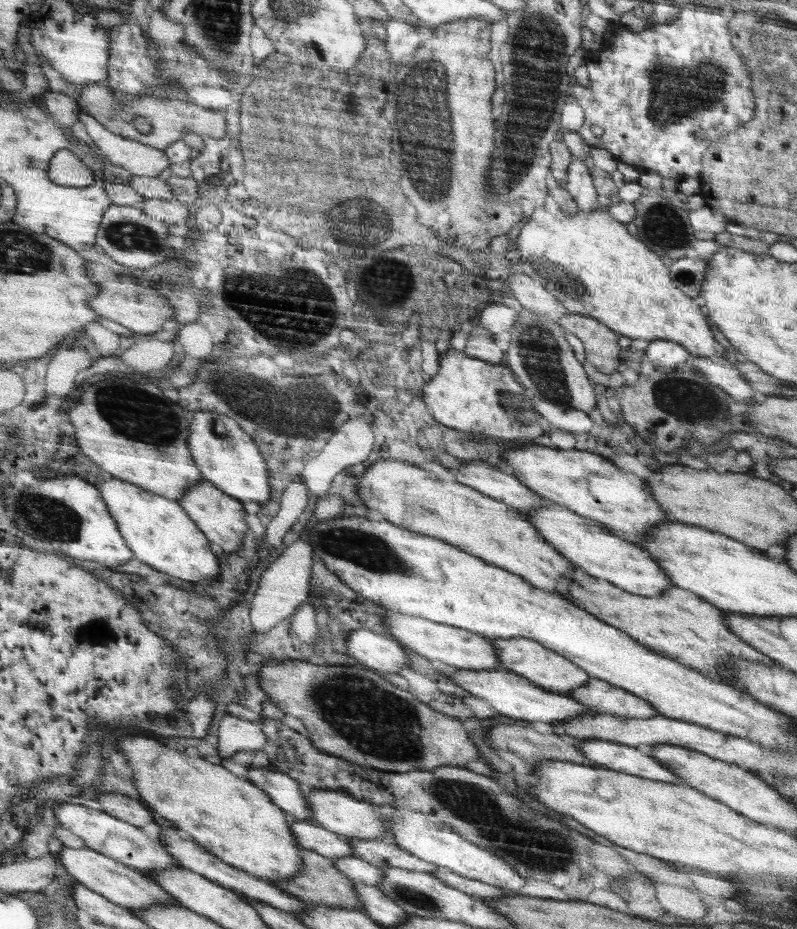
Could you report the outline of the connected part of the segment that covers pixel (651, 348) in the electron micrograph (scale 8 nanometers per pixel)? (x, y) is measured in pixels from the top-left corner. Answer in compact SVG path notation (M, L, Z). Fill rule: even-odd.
M672 340L650 341L647 347L646 359L652 362L656 371L672 372L682 362L690 358L688 349Z

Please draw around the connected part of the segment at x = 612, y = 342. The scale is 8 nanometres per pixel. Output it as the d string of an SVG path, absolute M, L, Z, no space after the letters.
M569 314L556 322L582 341L586 360L604 374L613 373L620 364L618 335L594 317Z

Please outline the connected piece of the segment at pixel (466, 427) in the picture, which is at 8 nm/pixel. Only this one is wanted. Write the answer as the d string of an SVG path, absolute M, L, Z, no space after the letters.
M450 347L440 358L440 368L436 375L425 382L421 396L432 416L440 424L460 432L478 432L482 434L482 438L500 444L516 444L522 440L534 440L536 437L543 436L545 431L550 431L549 422L535 411L524 391L524 386L514 378L514 374L508 370L508 367L502 368L498 364L484 362L478 357L466 356L464 352Z

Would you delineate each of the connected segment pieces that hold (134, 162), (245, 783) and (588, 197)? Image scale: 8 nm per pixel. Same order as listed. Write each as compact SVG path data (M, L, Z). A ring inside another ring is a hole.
M81 108L80 121L87 127L95 144L102 150L107 159L113 162L113 164L129 170L133 175L157 177L160 176L164 170L171 168L173 164L165 150L162 151L159 148L114 133L113 130L104 126L104 124L92 116L92 114L89 114L86 108Z
M126 737L117 747L126 752L128 764L134 769L133 786L140 791L140 799L160 816L174 821L180 829L189 832L192 838L218 858L265 881L288 880L300 874L304 857L296 835L290 831L284 812L280 807L276 808L277 803L272 804L273 800L266 791L260 796L261 788L253 781L243 780L224 766L212 764L202 756L191 758L150 737Z
M573 158L572 162L570 162L570 166L568 166L568 170L566 172L565 188L574 197L576 204L578 204L579 210L582 210L582 212L594 212L596 208L599 208L600 204L596 199L598 196L597 189L593 184L591 171L586 167L584 161Z

